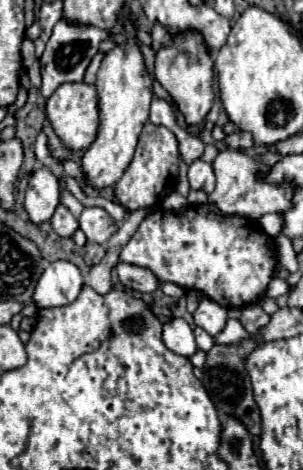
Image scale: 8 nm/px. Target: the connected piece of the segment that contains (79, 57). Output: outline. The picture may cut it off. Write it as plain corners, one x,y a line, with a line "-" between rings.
62,19
60,23
56,23
46,49
40,57
40,67
42,67
42,87
40,93
44,97
50,97
62,83
78,83
84,77
84,71
90,63
90,59
98,53
100,49
100,41
104,41
108,37
108,31
98,29
98,27
82,27
82,25
74,25
68,23
66,19

